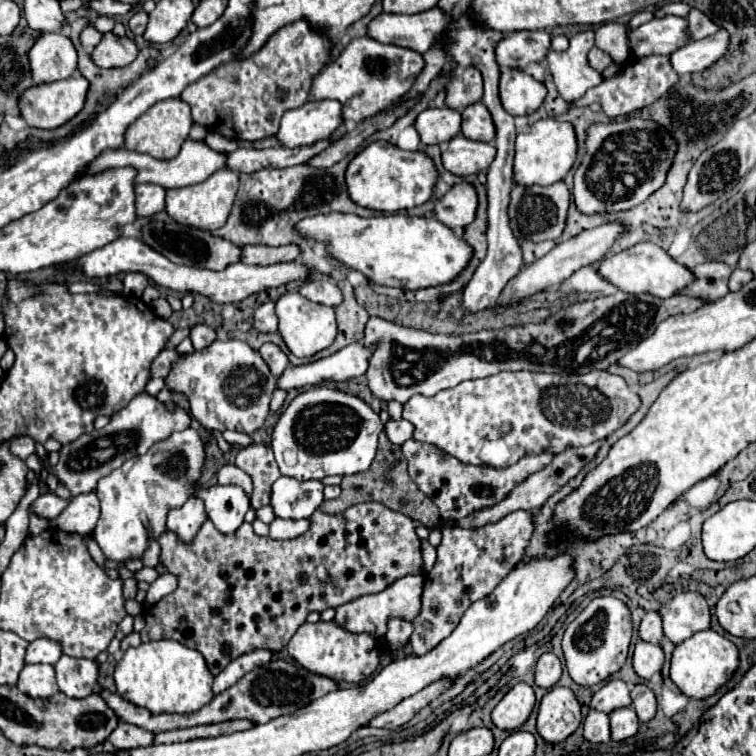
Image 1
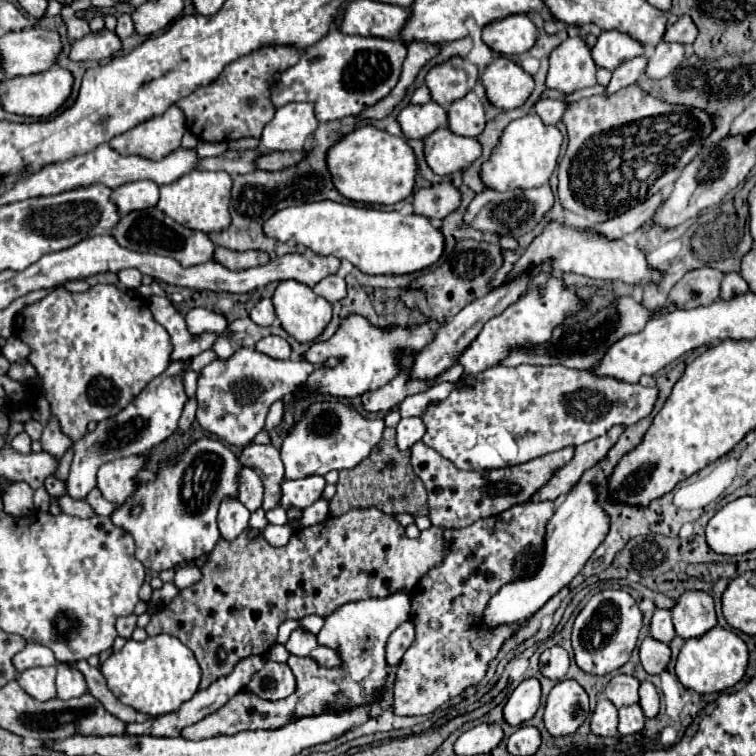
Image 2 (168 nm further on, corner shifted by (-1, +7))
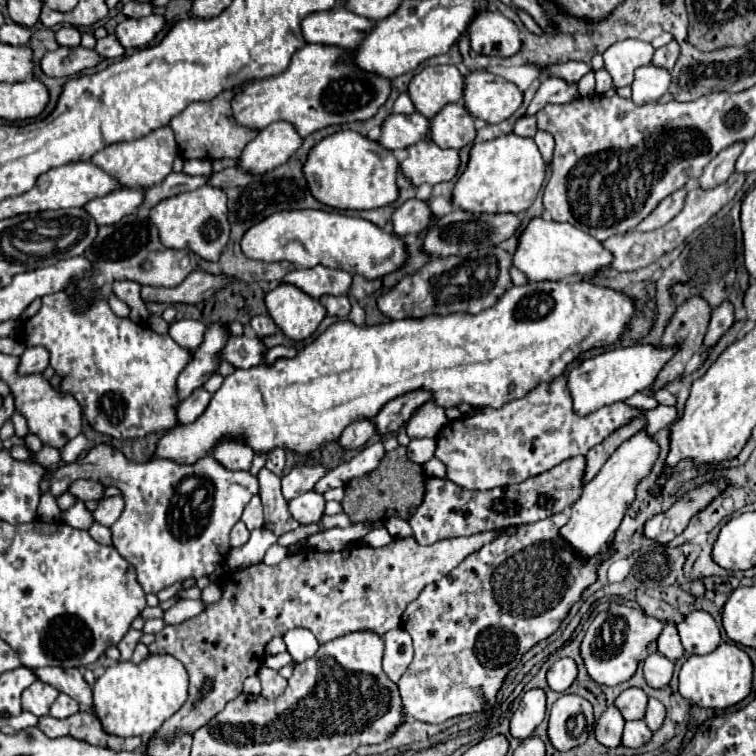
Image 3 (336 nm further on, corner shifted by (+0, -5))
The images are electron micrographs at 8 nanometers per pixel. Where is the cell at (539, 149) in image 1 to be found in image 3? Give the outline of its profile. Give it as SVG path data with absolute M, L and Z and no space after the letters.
M512 134L474 144L470 162L454 186L454 204L466 212L526 212L542 190L546 178L546 162L534 138Z

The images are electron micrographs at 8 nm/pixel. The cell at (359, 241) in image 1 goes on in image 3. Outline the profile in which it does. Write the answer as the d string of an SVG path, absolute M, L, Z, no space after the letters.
M326 210L276 212L246 232L242 238L242 252L262 262L288 260L298 268L314 268L318 264L326 268L338 268L350 274L360 274L366 280L392 274L408 260L406 244L396 234L384 232L364 218Z

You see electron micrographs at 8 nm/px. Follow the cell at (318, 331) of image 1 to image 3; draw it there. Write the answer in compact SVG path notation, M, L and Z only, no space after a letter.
M280 284L266 294L266 308L276 326L294 342L308 340L326 316L318 300L292 284Z

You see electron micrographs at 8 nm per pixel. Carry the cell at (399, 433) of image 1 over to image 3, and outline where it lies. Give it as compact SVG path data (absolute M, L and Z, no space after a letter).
M412 438L408 444L408 460L416 462L416 464L424 464L426 460L430 460L434 456L434 448L436 448L436 440L434 438Z

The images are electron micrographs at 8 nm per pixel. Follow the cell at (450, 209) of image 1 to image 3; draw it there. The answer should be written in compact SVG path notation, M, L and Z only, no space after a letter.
M412 198L404 202L394 214L392 214L392 224L394 224L394 234L406 236L406 234L420 234L432 224L434 216L428 206L428 202Z

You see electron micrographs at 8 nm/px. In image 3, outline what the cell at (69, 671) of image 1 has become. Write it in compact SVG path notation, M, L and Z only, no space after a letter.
M60 694L60 696L54 700L52 708L50 708L50 716L54 716L54 718L68 718L68 716L76 714L78 710L80 710L80 708L78 708L78 702L76 702L76 700L72 700L72 698L66 696L66 694Z

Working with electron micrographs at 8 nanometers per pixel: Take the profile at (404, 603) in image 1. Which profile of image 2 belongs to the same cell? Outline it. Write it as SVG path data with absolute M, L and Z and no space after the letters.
M397 592L387 598L371 598L361 602L351 602L335 610L325 618L321 632L317 634L317 644L339 652L343 664L339 668L327 668L311 656L299 658L289 656L287 664L291 666L297 690L283 700L263 700L259 696L251 696L251 692L237 692L223 708L205 716L197 724L183 730L183 738L187 740L205 740L211 736L233 736L245 730L271 730L281 728L283 724L291 724L291 720L299 720L303 716L317 716L319 712L327 712L327 708L335 708L335 712L343 712L347 708L375 704L377 698L383 698L383 688L387 680L387 662L385 662L385 642L391 632L409 620L411 596L407 592Z

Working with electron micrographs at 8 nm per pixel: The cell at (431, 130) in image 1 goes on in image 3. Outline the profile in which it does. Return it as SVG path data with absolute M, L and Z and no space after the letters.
M420 112L414 114L390 114L382 124L380 144L388 150L408 148L424 140L430 132L430 120Z

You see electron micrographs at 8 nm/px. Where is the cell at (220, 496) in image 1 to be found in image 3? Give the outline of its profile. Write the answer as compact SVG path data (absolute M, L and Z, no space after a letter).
M236 522L234 528L232 528L232 532L230 532L230 548L246 544L248 538L250 538L250 532L248 532L246 524L244 522Z

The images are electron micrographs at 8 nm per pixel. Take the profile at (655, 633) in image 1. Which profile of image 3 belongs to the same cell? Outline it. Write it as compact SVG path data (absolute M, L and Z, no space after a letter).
M670 622L664 624L664 630L662 630L662 634L658 636L656 642L658 642L658 652L664 654L668 660L676 662L678 658L684 656L684 648L678 640L678 632L676 632L674 624L670 624Z

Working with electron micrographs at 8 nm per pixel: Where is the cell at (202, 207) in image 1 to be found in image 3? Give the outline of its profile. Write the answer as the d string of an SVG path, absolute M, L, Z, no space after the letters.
M202 186L158 202L150 210L150 220L158 226L162 244L168 248L190 248L204 260L218 260L230 238L226 194L216 186Z

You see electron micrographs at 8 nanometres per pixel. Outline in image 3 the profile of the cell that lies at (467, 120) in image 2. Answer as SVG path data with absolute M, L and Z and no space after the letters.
M454 102L444 106L430 120L430 136L440 148L460 150L472 144L476 138L476 128L474 128L474 118L466 110L464 102Z

